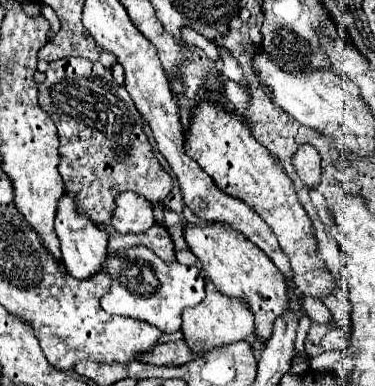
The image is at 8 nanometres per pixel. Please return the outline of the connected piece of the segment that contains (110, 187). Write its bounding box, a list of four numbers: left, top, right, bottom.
[39,57,173,223]

